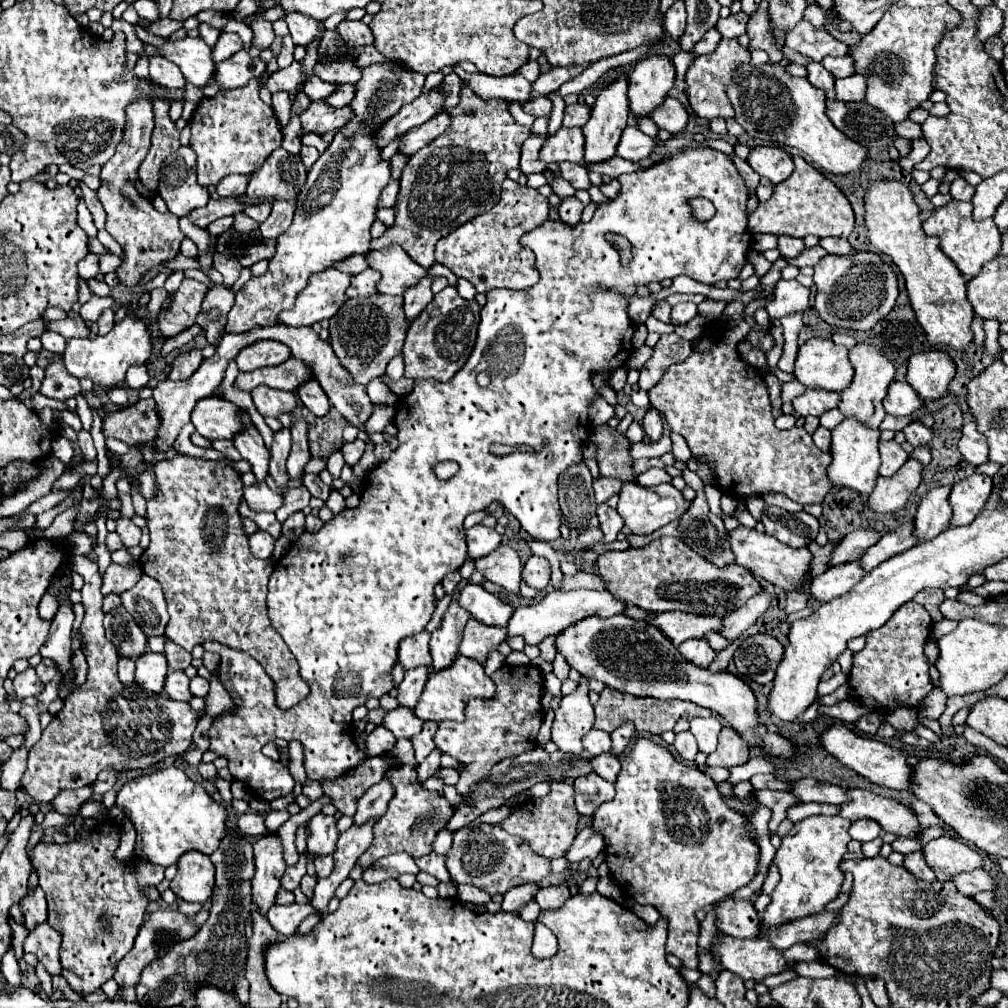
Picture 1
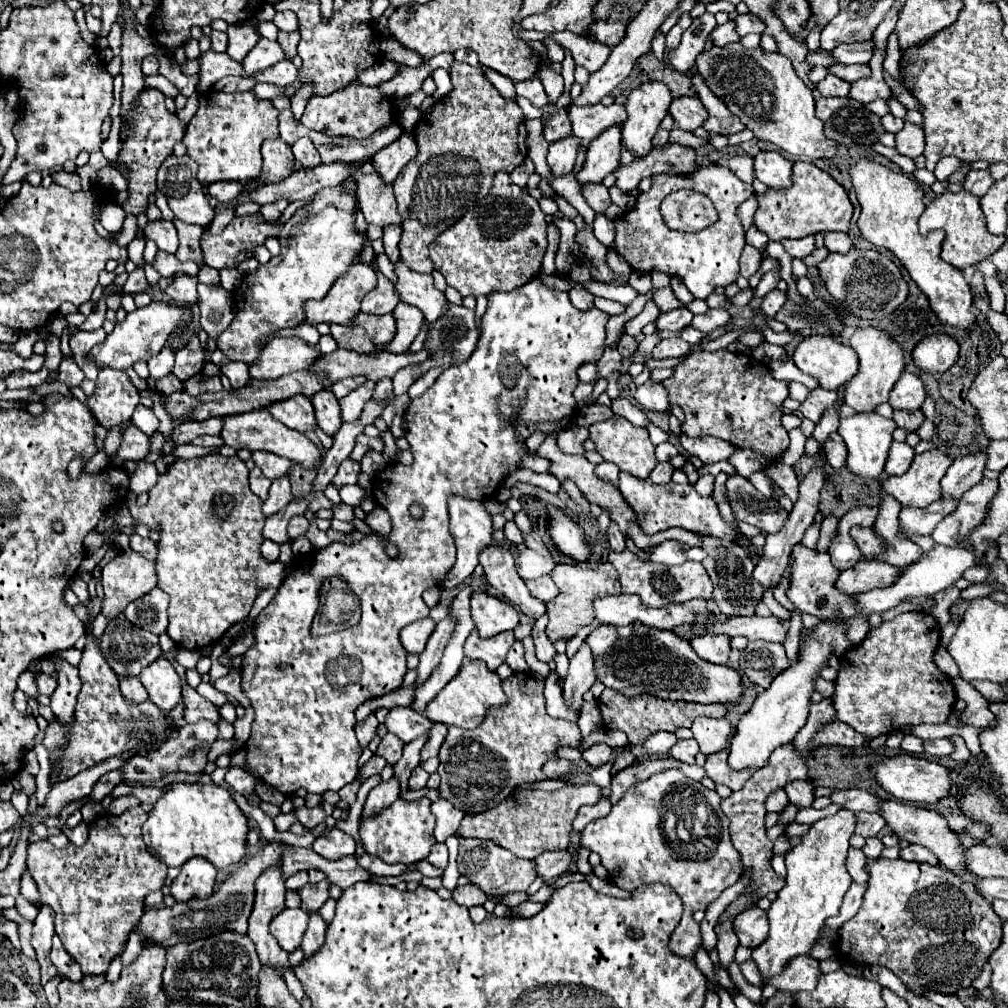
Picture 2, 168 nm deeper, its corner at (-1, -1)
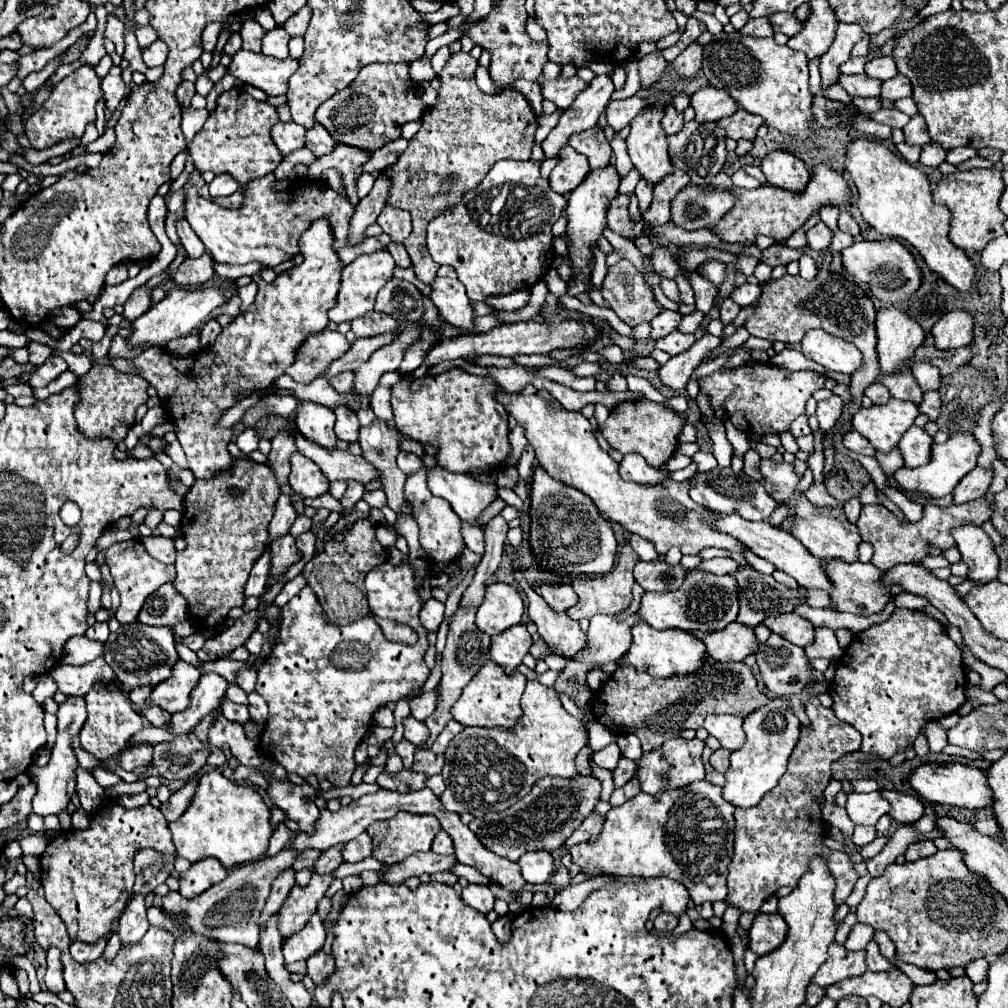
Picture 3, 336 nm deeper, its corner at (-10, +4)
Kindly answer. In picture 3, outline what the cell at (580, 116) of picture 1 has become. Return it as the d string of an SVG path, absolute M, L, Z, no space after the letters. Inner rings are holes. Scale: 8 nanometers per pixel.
M632 96L626 100L618 100L618 102L610 102L606 108L606 116L608 116L608 124L620 132L622 128L630 126L630 122L642 114L644 110L650 110L650 104L640 98L640 96Z

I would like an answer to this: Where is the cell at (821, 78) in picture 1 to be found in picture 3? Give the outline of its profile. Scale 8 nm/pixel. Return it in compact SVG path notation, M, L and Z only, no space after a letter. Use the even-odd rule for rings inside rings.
M856 74L856 76L842 76L840 86L850 94L850 96L862 96L862 98L878 98L880 96L880 86L876 78L870 78L866 74Z

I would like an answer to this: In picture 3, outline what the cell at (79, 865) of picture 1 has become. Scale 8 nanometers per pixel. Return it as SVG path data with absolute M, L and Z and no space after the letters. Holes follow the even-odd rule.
M106 800L86 830L66 830L52 838L40 856L40 880L46 900L64 920L72 940L96 942L110 932L112 922L120 918L134 886L134 854L142 848L154 848L174 854L168 822L154 806L128 810L116 800Z

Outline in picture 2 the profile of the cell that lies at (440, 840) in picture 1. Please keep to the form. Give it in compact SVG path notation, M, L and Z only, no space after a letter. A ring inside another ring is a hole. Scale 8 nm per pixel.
M437 799L431 803L431 811L437 819L437 825L435 825L435 839L439 843L443 843L449 835L457 833L459 829L459 823L463 819L465 813L461 813L459 809L455 809L451 803L447 803L447 799Z

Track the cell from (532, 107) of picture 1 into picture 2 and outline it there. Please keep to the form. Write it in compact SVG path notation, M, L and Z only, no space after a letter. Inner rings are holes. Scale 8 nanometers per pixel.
M553 103L541 107L543 111L543 121L545 121L545 139L549 143L557 141L557 139L563 139L565 135L571 135L571 127L569 127L569 117L567 117L567 111L565 109L559 109L555 107Z

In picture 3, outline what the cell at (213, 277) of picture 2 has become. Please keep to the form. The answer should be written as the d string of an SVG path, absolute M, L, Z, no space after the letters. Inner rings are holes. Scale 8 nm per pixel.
M232 296L224 306L220 306L216 310L216 316L220 316L220 314L230 314L230 316L236 318L240 314L240 298L238 296Z

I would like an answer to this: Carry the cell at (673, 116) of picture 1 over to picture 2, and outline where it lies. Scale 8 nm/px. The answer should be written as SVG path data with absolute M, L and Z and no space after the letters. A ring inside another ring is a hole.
M679 97L673 99L669 107L669 115L683 131L695 131L705 121L705 107L699 103L697 97Z

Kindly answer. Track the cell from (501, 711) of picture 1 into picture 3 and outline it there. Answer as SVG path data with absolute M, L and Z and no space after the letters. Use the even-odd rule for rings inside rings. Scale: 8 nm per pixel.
M528 680L522 694L522 718L514 730L502 728L464 728L446 748L442 778L446 784L440 796L446 810L470 812L482 818L488 812L502 812L524 798L532 784L542 776L574 776L576 754L588 744L584 726L570 716L554 690Z

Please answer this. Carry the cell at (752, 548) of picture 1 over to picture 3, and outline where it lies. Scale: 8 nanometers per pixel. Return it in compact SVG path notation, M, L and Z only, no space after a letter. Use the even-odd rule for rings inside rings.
M822 562L822 566L826 566L826 572L834 584L834 590L830 594L834 606L840 612L852 612L858 616L870 616L876 612L882 612L886 608L886 604L892 600L892 592L890 586L882 582L882 570L878 570L874 564L862 564L862 562L854 562L854 564L846 564L846 562Z

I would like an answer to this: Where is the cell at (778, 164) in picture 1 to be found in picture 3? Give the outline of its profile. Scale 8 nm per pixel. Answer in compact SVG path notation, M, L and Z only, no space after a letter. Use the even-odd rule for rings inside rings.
M770 152L768 156L764 156L762 172L770 186L794 194L804 192L810 180L810 172L806 170L806 164L790 152Z

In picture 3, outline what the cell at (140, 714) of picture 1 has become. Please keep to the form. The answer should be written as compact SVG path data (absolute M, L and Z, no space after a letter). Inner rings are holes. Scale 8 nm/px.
M94 686L90 694L86 694L86 704L88 704L88 718L80 732L80 744L86 752L94 754L100 760L108 760L114 754L118 754L118 750L122 750L126 742L144 726L142 718L130 708L130 700L122 698L118 690L106 690L106 686Z

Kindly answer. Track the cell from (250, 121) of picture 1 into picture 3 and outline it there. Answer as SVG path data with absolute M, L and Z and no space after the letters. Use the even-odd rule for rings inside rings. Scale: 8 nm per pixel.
M232 88L228 92L222 92L216 112L208 116L206 124L190 144L190 156L194 160L194 166L200 172L212 170L214 174L230 174L240 184L274 172L276 166L282 162L282 154L270 138L270 128L276 122L276 108L266 102L254 100L244 88Z

